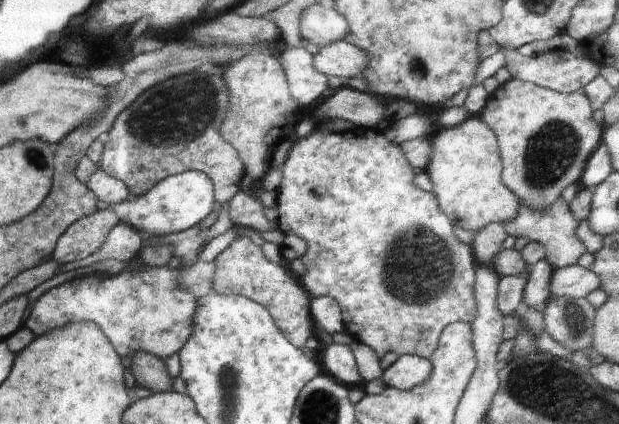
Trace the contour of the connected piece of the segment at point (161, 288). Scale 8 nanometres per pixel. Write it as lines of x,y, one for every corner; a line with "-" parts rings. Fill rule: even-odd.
172,260
165,261
159,267
148,269
137,269
137,271
117,272
110,275
87,275
81,279
73,279
61,285
53,287
39,298
26,325
33,330
36,337
51,333
55,327
65,327
67,323
75,321
93,321
99,327
105,327
105,335
113,339
113,347
121,351
121,359
133,359
135,353
151,353
157,355
162,360
173,353
178,353
189,339
193,331
193,315
197,311
197,299
179,289
177,277
179,277
178,262

